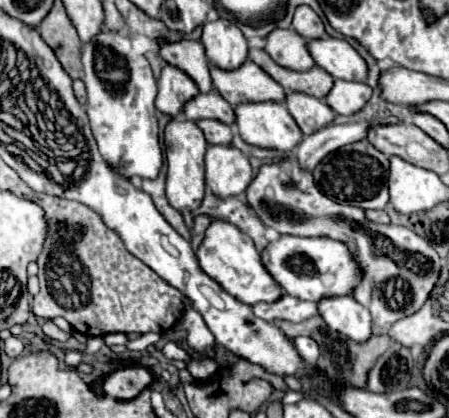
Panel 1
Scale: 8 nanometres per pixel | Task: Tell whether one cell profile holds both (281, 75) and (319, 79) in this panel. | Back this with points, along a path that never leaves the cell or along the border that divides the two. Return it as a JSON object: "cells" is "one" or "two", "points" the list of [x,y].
{"cells":"one","points":[[300,76]]}

